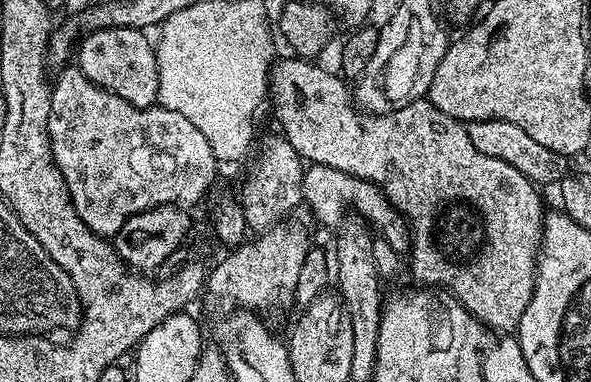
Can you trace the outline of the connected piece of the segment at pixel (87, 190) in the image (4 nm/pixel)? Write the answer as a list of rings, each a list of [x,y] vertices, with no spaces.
[[[74,65],[61,68],[57,75],[58,80],[56,78],[53,80],[50,89],[50,112],[48,113],[50,149],[54,164],[58,166],[66,182],[72,205],[76,209],[80,221],[84,221],[84,225],[88,225],[88,229],[92,229],[97,235],[103,237],[113,237],[120,229],[120,225],[124,225],[124,221],[128,221],[128,217],[136,217],[136,213],[144,213],[153,207],[165,207],[167,205],[177,205],[183,209],[190,209],[193,208],[193,203],[198,203],[205,197],[206,190],[214,183],[214,170],[219,170],[220,164],[212,153],[212,145],[208,145],[208,141],[205,140],[204,133],[200,133],[200,129],[196,129],[196,125],[192,125],[192,121],[188,121],[188,117],[180,117],[180,113],[161,105],[152,107],[132,105],[121,99],[119,95],[114,95],[111,91],[105,91],[104,88],[88,81],[88,77],[84,77],[84,73]]]

